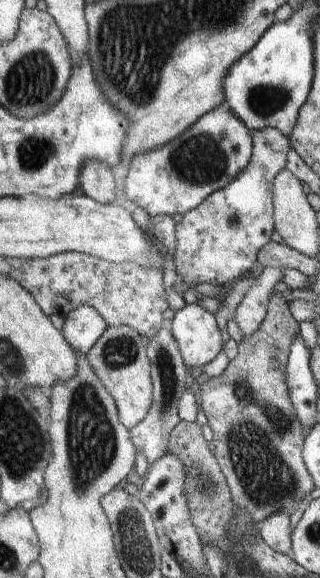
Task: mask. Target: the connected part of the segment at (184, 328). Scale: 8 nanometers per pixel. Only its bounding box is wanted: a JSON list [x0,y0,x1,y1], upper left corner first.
[169,304,224,368]

